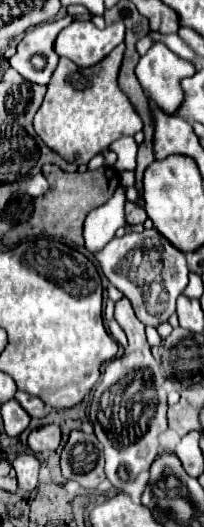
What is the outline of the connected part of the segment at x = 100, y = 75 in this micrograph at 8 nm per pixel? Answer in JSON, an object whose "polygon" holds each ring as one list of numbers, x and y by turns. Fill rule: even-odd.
{"polygon":[[116,46,98,66,80,68,68,58,60,58,58,70,50,80,46,98,34,118,34,130,40,138,72,164,86,166,96,154,104,152,114,140,134,136,142,130,142,118,134,110,128,96,118,86,118,72,122,66,126,46]]}

